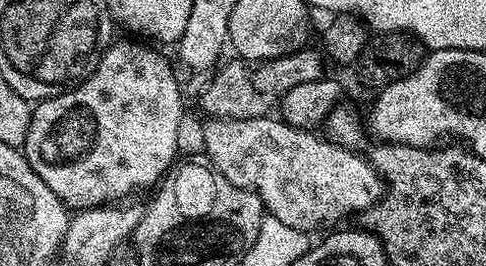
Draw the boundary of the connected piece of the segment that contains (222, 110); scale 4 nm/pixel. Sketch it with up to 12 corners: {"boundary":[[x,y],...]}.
{"boundary":[[313,47],[222,64],[204,116],[257,119],[296,85],[324,78]]}

